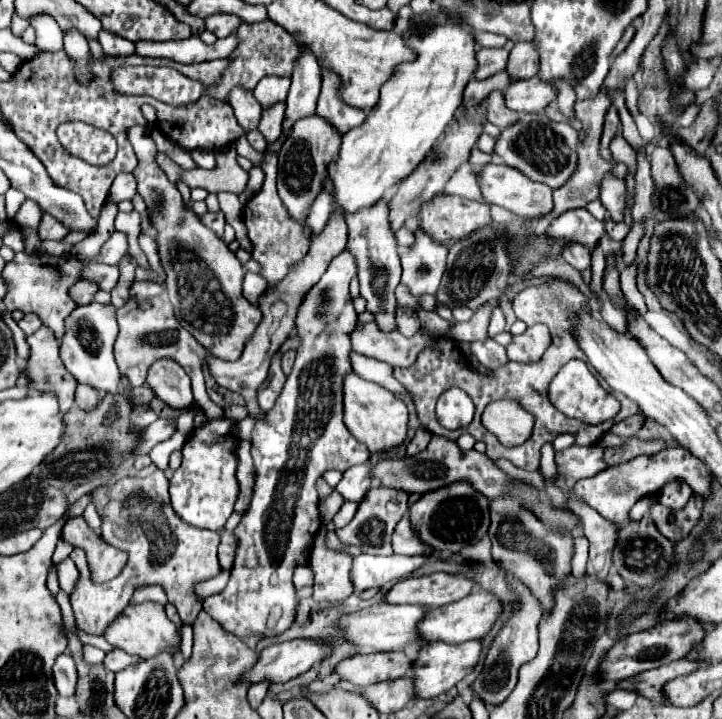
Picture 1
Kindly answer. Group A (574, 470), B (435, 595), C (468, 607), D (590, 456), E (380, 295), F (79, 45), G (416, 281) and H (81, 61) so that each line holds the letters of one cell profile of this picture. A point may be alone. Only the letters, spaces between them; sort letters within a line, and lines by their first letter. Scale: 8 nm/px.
A D
B
C
E
F H
G

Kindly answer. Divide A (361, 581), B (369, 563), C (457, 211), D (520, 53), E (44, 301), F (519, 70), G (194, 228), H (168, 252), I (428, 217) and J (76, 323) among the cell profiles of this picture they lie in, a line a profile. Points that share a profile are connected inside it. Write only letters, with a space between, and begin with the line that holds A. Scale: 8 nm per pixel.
A B
C I
D F
E
G H
J

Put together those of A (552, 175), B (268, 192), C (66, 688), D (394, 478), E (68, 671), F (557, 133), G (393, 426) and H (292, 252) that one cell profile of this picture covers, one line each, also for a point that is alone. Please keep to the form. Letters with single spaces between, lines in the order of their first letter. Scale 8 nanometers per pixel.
A F
B H
C E
D
G

